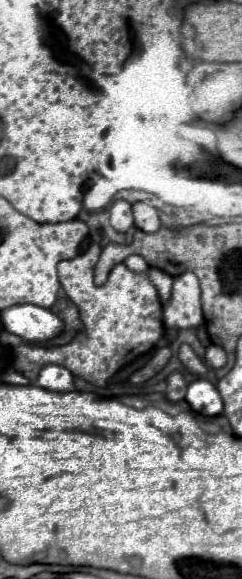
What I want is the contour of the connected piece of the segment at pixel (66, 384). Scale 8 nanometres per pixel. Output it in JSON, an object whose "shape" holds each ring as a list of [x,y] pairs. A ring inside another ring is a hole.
{"shape":[[[46,365],[40,371],[36,385],[44,387],[48,391],[56,391],[56,393],[68,393],[68,391],[74,391],[74,377],[66,367]]]}

